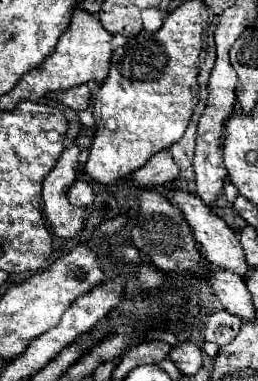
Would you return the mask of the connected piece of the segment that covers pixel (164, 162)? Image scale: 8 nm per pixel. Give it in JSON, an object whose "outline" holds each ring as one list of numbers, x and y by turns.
{"outline":[[159,151,157,155,153,155,139,171,135,171,131,175,131,183,135,187,155,187,155,185,163,185,169,183,173,179,179,177,179,167,175,165,173,157,169,155,169,151]]}

